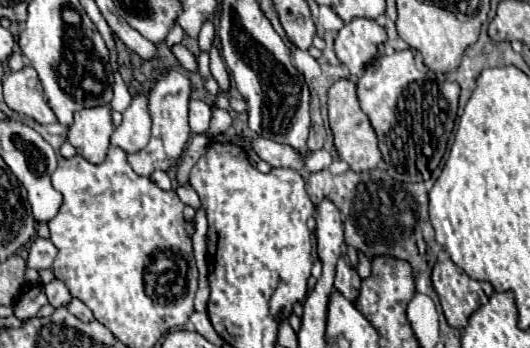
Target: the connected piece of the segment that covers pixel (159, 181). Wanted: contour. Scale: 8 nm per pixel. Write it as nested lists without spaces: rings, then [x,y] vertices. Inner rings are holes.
[[[155,170],[155,172],[149,176],[149,180],[151,180],[157,188],[161,188],[161,190],[171,190],[171,188],[173,188],[169,176],[167,176],[163,170]]]

